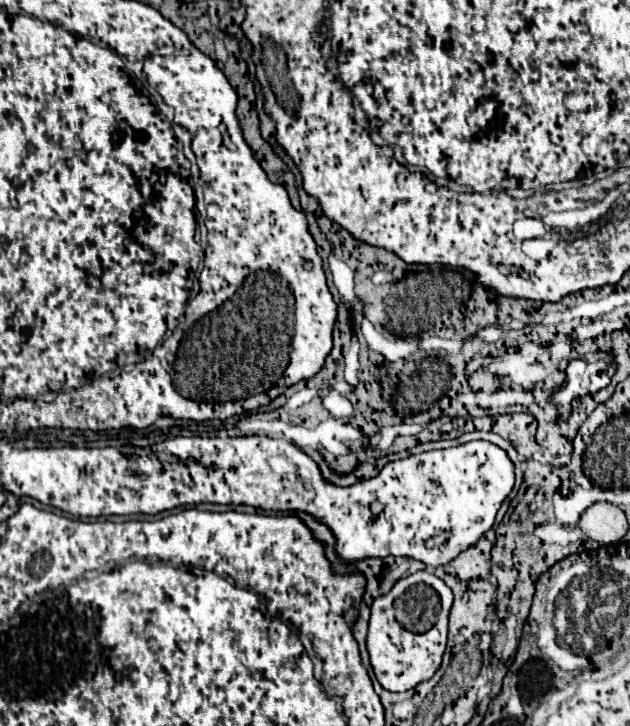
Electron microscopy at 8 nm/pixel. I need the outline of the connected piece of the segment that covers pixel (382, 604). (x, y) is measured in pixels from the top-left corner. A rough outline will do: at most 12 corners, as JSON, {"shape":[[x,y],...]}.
{"shape":[[425,570],[371,604],[367,650],[385,690],[435,674],[449,586]]}

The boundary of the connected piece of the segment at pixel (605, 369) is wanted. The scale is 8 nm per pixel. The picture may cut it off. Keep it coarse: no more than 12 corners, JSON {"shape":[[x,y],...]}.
{"shape":[[597,352],[593,362],[573,360],[567,384],[553,392],[559,422],[571,402],[597,392],[613,376],[609,356]]}

